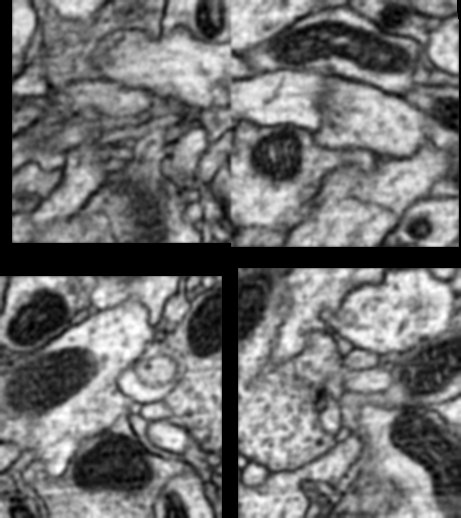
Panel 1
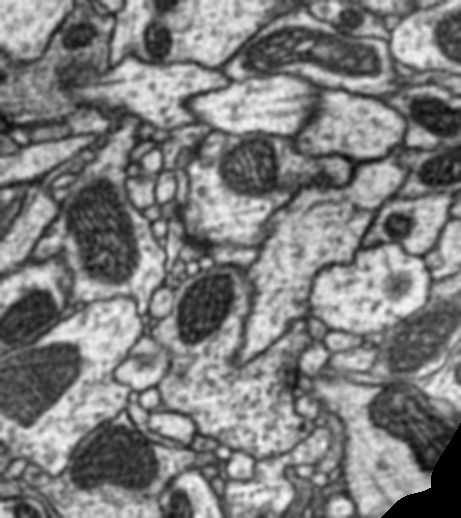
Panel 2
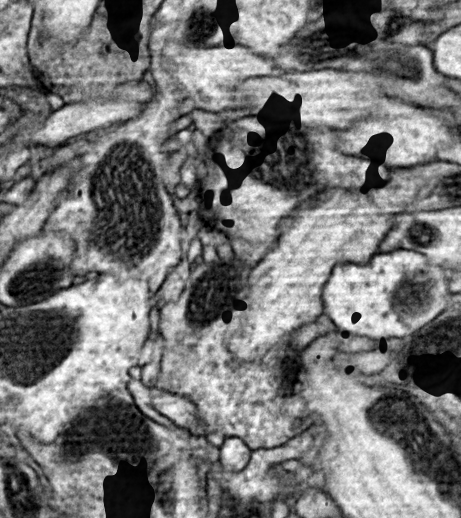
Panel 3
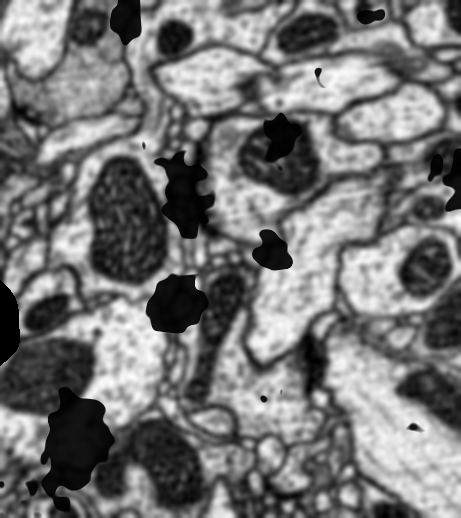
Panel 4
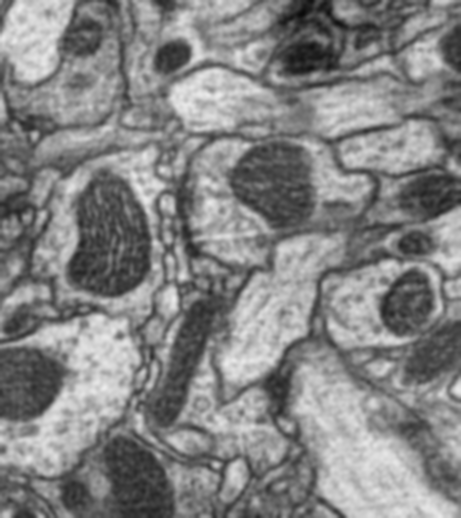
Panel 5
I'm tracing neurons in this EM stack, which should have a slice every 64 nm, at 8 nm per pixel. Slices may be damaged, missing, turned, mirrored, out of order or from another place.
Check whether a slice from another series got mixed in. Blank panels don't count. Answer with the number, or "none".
none

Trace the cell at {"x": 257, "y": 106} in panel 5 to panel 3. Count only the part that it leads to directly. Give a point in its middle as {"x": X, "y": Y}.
{"x": 211, "y": 76}

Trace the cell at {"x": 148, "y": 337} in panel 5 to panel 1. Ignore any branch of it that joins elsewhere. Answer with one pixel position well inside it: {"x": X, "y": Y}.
{"x": 177, "y": 307}

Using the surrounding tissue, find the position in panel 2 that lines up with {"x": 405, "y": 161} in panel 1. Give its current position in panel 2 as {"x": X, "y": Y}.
{"x": 378, "y": 160}

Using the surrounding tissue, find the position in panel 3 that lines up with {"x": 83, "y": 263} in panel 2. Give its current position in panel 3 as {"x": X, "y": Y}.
{"x": 102, "y": 231}

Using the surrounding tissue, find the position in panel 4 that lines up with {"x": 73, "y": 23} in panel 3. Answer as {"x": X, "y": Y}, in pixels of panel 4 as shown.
{"x": 48, "y": 49}

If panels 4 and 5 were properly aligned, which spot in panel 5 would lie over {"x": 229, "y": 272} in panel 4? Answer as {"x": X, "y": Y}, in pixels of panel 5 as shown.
{"x": 209, "y": 292}

